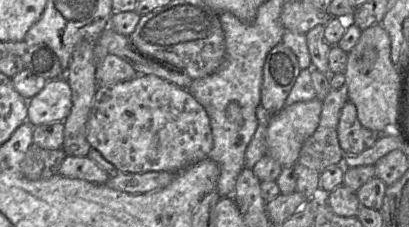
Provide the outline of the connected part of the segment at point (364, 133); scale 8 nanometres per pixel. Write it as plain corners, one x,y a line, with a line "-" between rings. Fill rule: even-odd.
349,100
343,106
337,127
338,142
345,155
359,155
374,145
380,133
361,125
357,110

